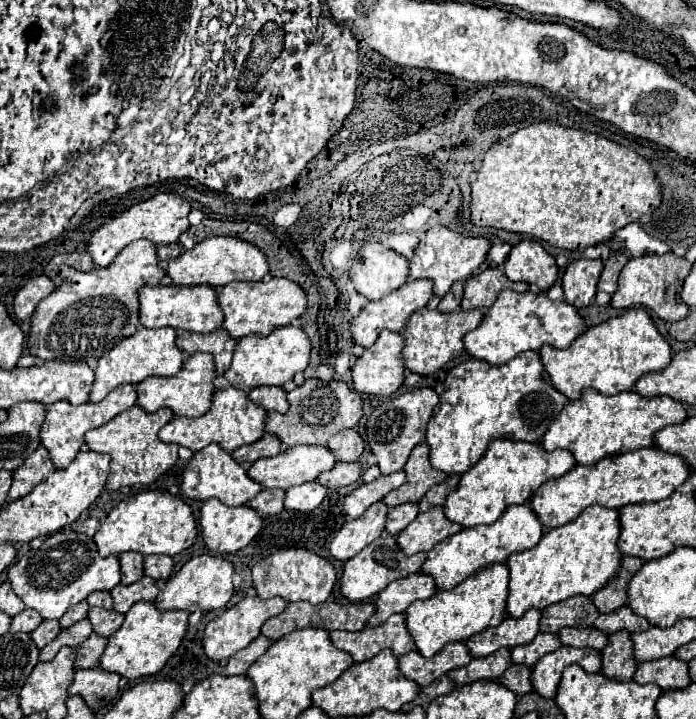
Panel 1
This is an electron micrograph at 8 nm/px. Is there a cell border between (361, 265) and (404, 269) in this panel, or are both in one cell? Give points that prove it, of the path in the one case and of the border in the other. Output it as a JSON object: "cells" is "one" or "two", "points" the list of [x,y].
{"cells":"one","points":[[361,266]]}

